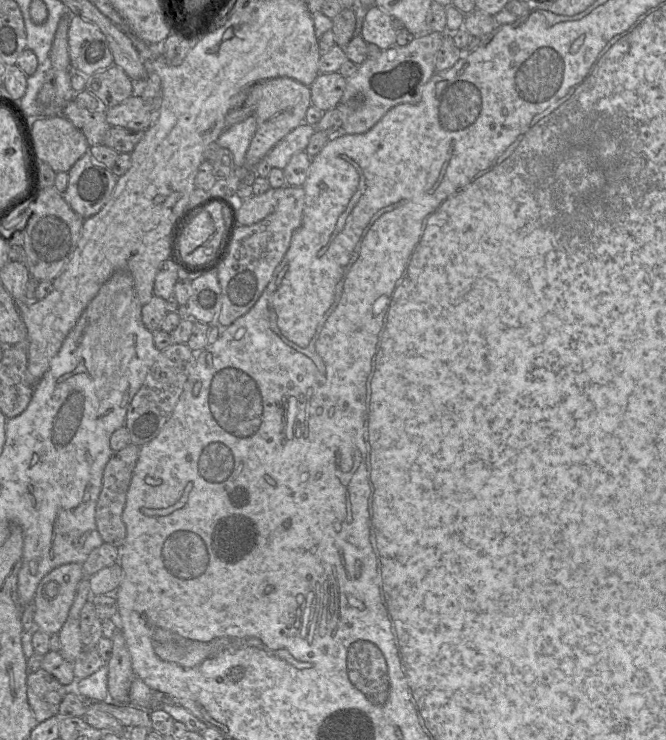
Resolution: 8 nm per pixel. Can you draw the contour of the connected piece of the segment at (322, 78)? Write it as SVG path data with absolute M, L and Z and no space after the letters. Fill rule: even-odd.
M339 71L320 73L310 86L312 105L322 112L335 108L344 94L346 82Z

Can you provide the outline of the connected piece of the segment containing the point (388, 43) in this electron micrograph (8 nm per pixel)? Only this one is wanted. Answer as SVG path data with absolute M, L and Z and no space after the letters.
M375 4L367 8L361 36L364 41L386 50L396 45L397 33L392 27L392 17Z

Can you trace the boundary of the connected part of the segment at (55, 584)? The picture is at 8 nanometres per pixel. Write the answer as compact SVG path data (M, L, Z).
M68 563L55 568L40 581L33 599L35 605L35 630L40 630L50 636L59 633L67 620L70 608L75 599L78 583L83 578L82 564Z

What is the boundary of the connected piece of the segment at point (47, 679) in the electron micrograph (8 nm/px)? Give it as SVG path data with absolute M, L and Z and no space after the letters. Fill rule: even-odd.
M43 669L28 674L27 699L38 723L58 714L60 703L69 690L69 686L64 686L53 675Z

